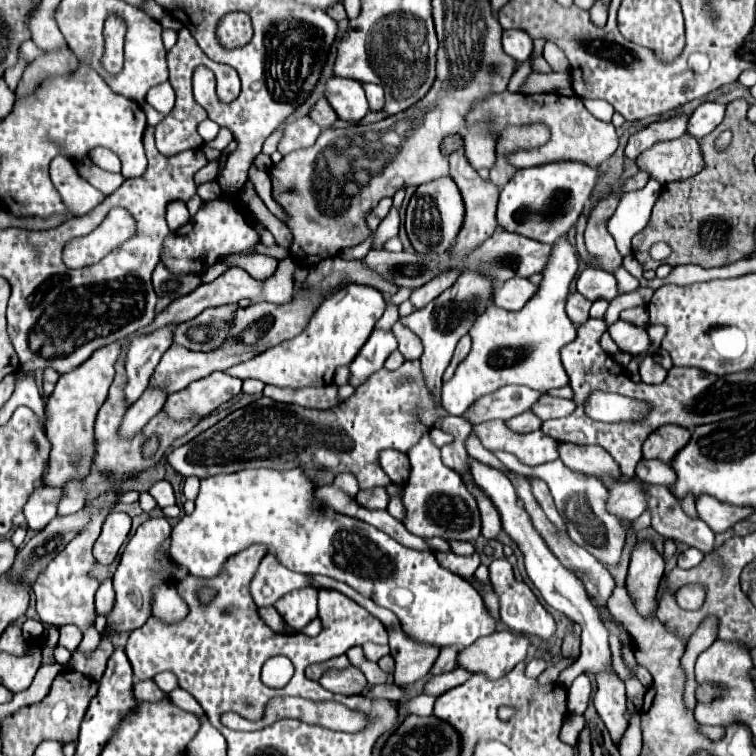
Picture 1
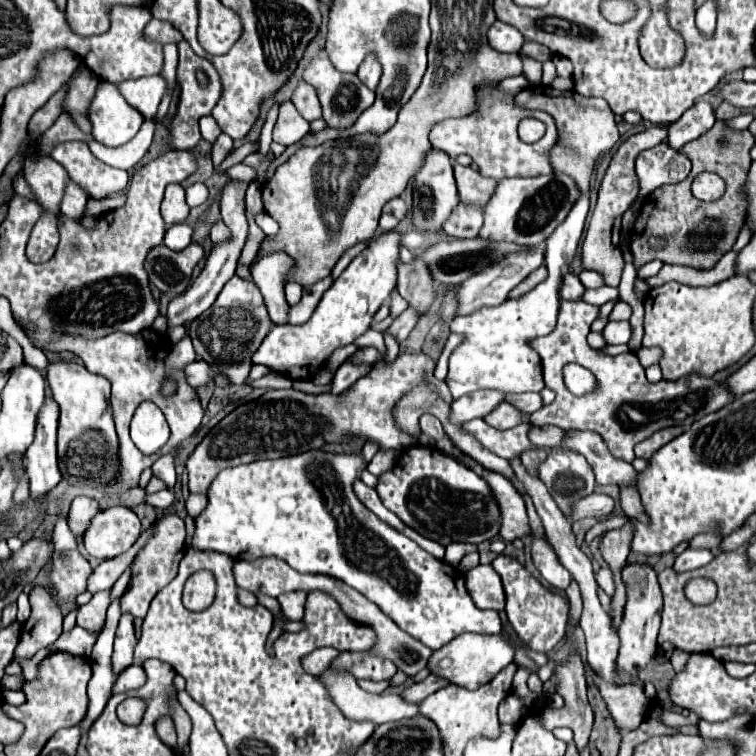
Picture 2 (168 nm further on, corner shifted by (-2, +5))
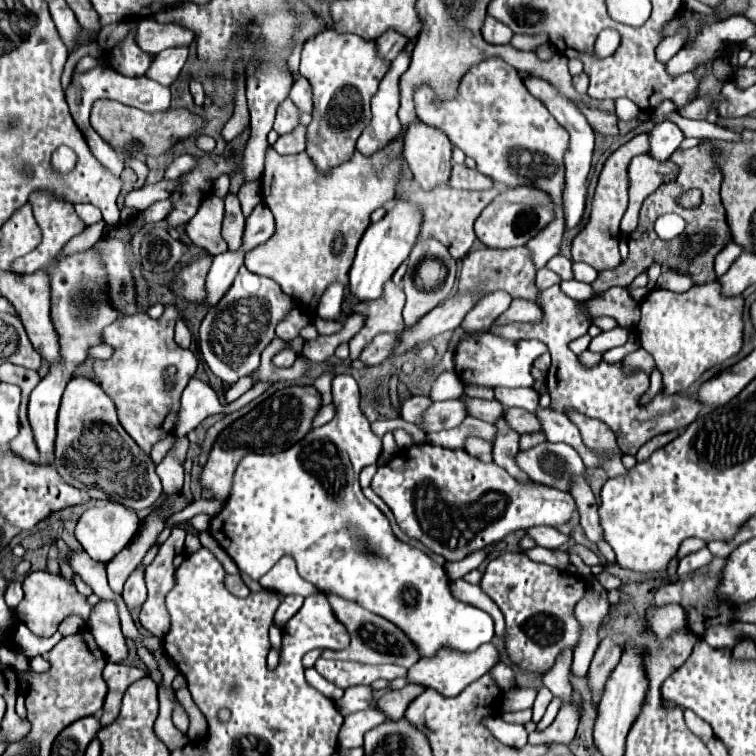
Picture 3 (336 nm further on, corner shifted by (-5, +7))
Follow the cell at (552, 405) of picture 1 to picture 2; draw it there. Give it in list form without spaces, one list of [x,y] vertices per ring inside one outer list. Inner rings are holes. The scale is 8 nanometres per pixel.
[[[525,392],[525,394],[509,394],[507,402],[511,402],[513,406],[517,406],[525,416],[533,414],[535,410],[543,408],[543,398],[541,394],[533,394],[533,392]]]

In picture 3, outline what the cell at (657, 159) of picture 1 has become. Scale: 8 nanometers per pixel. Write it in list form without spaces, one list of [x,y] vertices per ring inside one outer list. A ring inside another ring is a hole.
[[[640,154],[632,158],[628,168],[628,194],[630,204],[622,218],[620,232],[630,234],[638,224],[638,212],[642,208],[642,202],[646,196],[650,196],[660,184],[672,182],[678,176],[678,166],[672,160],[658,162],[648,154]]]

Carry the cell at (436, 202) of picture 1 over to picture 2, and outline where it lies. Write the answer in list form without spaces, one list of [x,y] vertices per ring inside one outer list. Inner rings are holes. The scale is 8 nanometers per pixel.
[[[433,150],[433,152],[427,154],[423,168],[415,174],[413,208],[411,208],[413,226],[417,230],[423,230],[423,232],[439,232],[457,204],[459,204],[459,194],[457,194],[457,186],[453,182],[451,160],[449,160],[449,156],[445,152]]]

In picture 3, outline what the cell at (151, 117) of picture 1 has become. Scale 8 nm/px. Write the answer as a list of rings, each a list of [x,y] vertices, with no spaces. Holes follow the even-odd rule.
[[[166,48],[164,52],[154,56],[152,68],[148,68],[148,78],[164,86],[170,86],[178,78],[186,58],[188,58],[188,48]]]

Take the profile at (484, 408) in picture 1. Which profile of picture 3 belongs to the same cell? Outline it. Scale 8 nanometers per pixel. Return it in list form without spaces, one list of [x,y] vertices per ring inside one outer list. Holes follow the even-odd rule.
[[[442,400],[432,402],[422,416],[424,416],[424,432],[438,432],[458,426],[466,416],[466,408],[462,400]]]

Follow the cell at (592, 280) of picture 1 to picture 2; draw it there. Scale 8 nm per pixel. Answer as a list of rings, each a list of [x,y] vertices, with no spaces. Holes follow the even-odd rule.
[[[583,270],[579,274],[579,280],[583,282],[585,288],[601,288],[601,286],[605,286],[605,278],[601,274],[593,272],[593,270]]]

